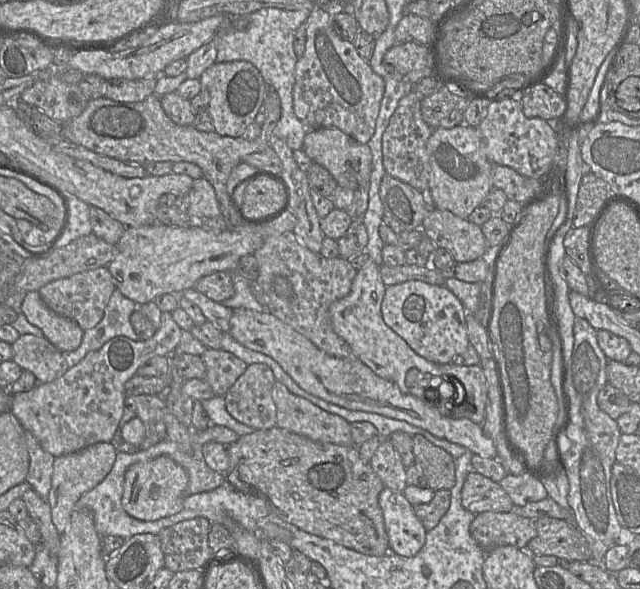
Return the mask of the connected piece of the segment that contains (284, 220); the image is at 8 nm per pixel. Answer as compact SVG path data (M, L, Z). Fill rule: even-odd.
M287 209L275 220L256 226L243 223L221 233L205 230L199 223L174 227L155 223L142 227L125 227L116 244L115 258L106 266L115 287L138 306L163 294L181 294L194 288L197 281L218 271L231 271L246 255L252 255L270 236L293 232L296 217Z

